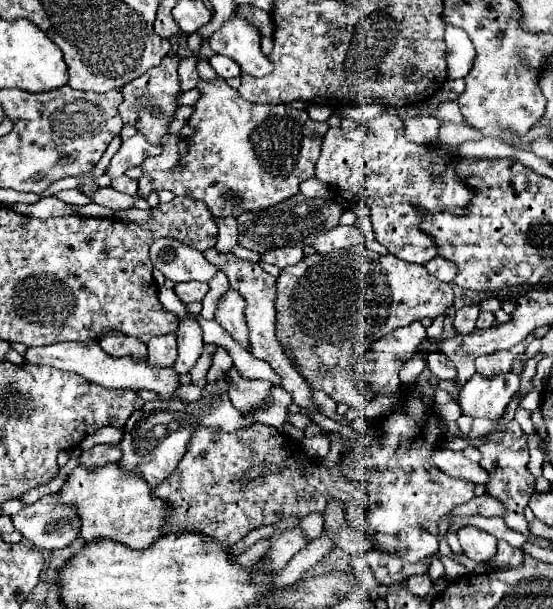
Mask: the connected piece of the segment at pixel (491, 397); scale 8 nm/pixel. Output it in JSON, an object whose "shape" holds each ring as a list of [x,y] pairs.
{"shape":[[[474,374],[472,380],[460,390],[460,408],[464,416],[496,420],[504,414],[510,398],[520,388],[520,376],[500,374],[496,378],[484,378]]]}

